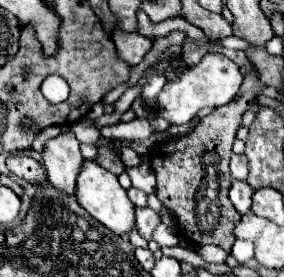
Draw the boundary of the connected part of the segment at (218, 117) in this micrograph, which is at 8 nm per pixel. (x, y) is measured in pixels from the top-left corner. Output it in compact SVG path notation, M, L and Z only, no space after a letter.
M248 68L240 92L228 104L204 116L188 136L162 142L152 150L150 168L158 180L156 196L176 218L176 232L194 246L214 244L230 250L234 244L232 230L238 224L240 214L228 200L228 190L232 186L228 164L242 114L252 108L256 96L262 90L264 86L262 80L258 80L258 72L254 72L254 68Z

